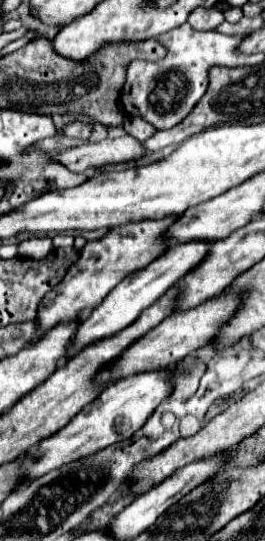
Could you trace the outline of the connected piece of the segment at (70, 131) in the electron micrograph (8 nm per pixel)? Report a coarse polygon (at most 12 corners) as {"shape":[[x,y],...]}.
{"shape":[[71,123],[65,127],[67,137],[87,139],[91,123]]}

